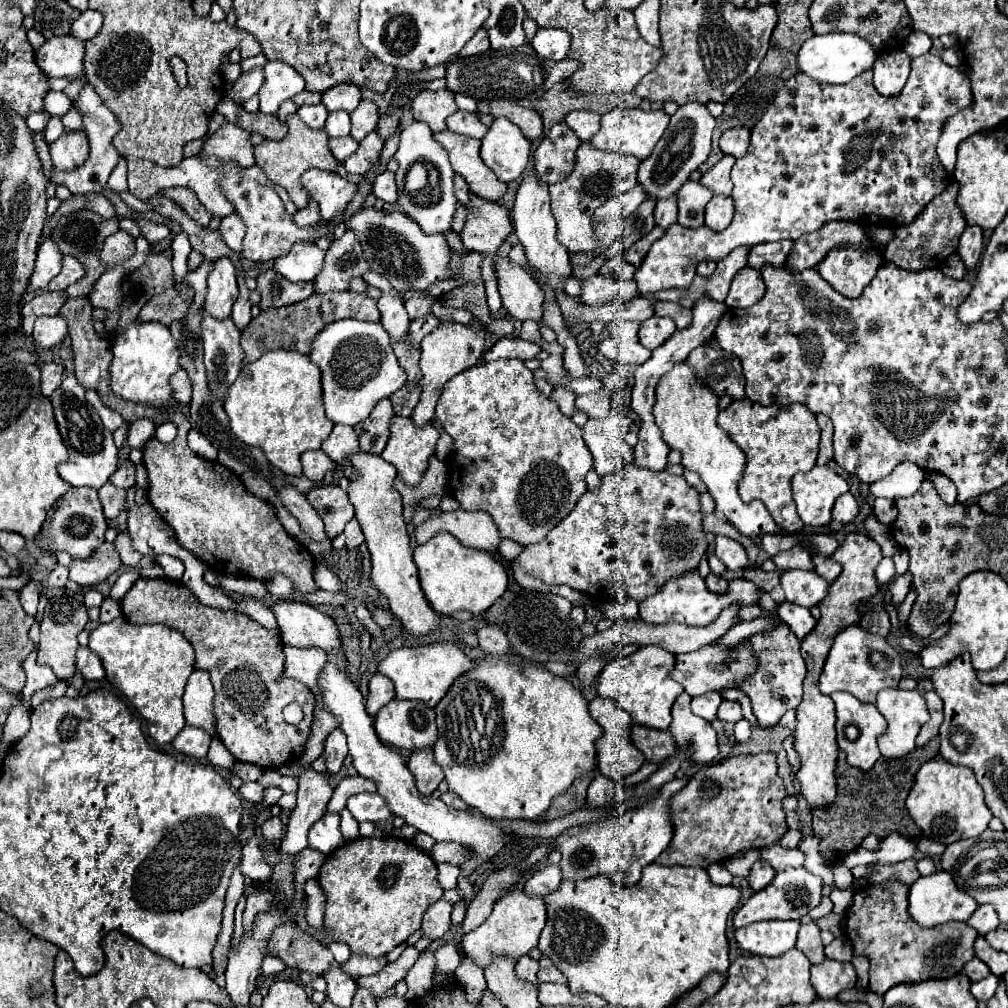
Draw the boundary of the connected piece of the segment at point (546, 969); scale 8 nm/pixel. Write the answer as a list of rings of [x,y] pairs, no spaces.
[[[541,958],[539,960],[541,968],[539,968],[539,982],[557,982],[557,984],[567,984],[567,978],[557,970],[557,966],[553,966],[549,962],[549,958]]]

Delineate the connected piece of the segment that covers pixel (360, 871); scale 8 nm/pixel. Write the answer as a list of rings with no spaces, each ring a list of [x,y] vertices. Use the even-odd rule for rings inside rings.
[[[357,838],[349,844],[343,844],[341,848],[337,848],[337,852],[327,856],[317,882],[327,896],[327,930],[337,942],[349,944],[353,954],[369,956],[385,956],[395,946],[403,944],[415,930],[419,930],[423,912],[443,896],[443,890],[437,882],[437,866],[431,856],[423,854],[415,848],[415,844],[401,838]]]

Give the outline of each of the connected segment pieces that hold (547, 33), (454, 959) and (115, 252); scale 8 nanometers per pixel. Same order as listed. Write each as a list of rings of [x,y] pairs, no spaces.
[[[539,28],[531,40],[531,46],[539,56],[559,62],[559,60],[565,60],[569,54],[571,36],[557,28]]]
[[[447,942],[441,948],[437,948],[435,958],[437,958],[437,972],[455,972],[455,968],[461,962],[461,954],[457,952],[453,942]]]
[[[119,230],[105,240],[101,250],[101,260],[107,264],[107,268],[113,268],[113,264],[123,262],[129,254],[133,254],[133,250],[135,250],[135,240],[127,232]]]

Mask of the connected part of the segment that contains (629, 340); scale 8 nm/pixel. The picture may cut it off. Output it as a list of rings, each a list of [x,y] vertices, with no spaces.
[[[611,322],[607,324],[609,338],[599,342],[599,352],[621,364],[643,364],[651,358],[651,352],[645,350],[637,338],[639,324],[637,322]]]

